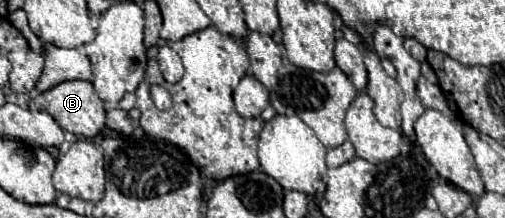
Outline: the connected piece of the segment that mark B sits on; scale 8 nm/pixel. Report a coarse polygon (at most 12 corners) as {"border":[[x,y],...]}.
{"border":[[63,81],[33,97],[65,131],[93,139],[105,103],[89,81]]}

